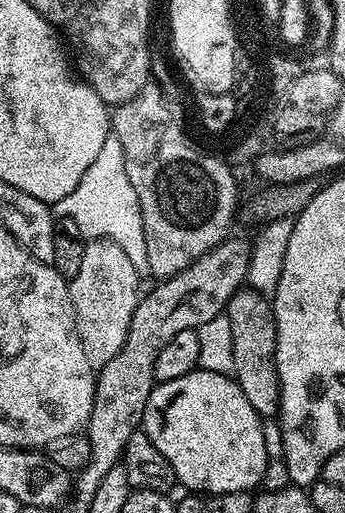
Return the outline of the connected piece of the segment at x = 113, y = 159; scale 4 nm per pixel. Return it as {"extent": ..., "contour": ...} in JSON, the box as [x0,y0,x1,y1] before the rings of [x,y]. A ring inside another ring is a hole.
{"extent":[53,134,147,273],"contour":[[[115,134],[105,137],[105,145],[101,145],[93,165],[89,165],[85,177],[77,181],[77,189],[73,189],[69,197],[61,197],[61,201],[54,203],[53,211],[56,216],[77,221],[88,240],[108,239],[121,245],[129,261],[133,261],[135,270],[140,273],[147,271],[147,234],[141,219],[141,205],[137,201],[137,189],[133,189],[133,181],[129,181],[125,169],[125,149]]]}

